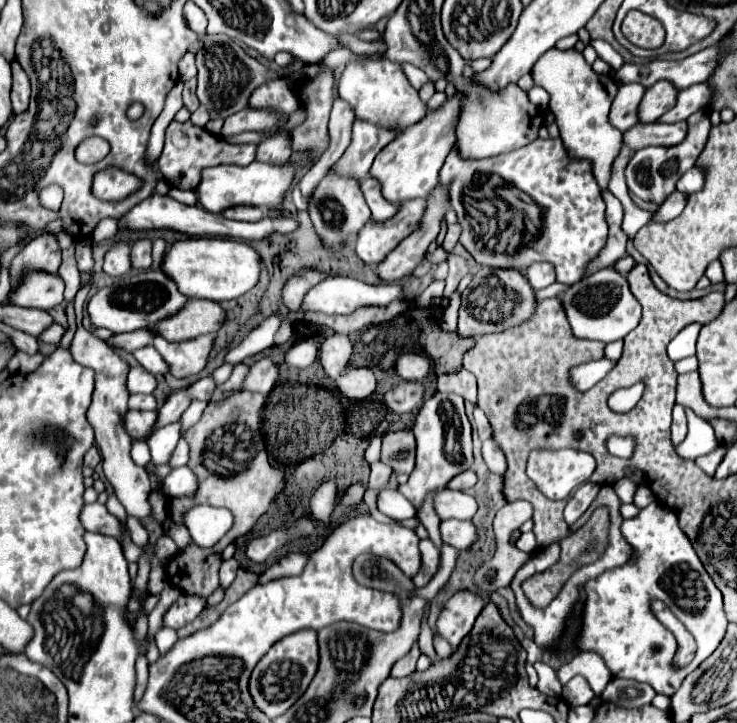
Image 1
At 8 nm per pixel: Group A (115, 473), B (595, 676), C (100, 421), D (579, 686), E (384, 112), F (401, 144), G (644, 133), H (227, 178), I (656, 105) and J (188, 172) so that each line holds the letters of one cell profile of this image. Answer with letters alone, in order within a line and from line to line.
A C
B
D
E
F
G
H
I
J

